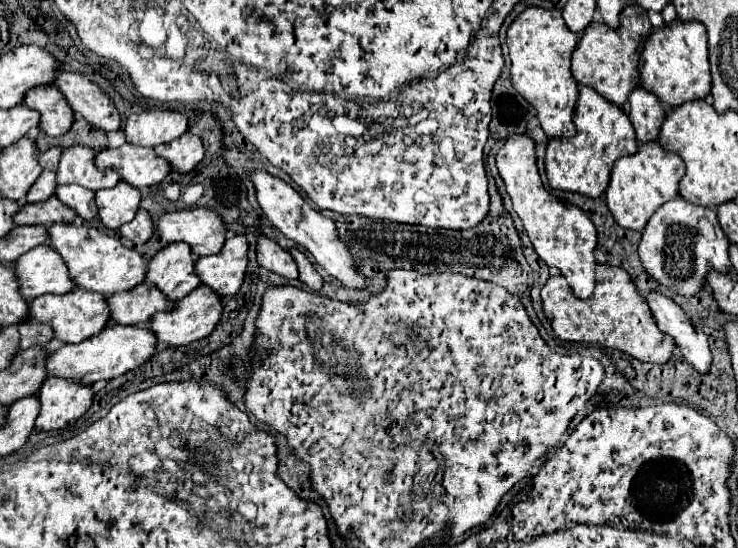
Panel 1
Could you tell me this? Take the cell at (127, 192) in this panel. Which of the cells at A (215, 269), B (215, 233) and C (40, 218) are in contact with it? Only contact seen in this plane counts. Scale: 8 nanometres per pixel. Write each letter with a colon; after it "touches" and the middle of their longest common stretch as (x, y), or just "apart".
A: apart
B: apart
C: apart

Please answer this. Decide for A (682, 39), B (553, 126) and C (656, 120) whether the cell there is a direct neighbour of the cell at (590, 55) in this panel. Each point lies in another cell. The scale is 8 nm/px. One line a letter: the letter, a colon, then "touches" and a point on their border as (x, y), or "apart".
A: touches (639, 57)
B: touches (571, 62)
C: touches (628, 96)

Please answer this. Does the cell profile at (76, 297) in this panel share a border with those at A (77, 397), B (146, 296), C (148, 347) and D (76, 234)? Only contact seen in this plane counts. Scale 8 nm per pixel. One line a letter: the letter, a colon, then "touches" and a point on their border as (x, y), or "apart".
A: apart
B: touches (110, 308)
C: touches (89, 336)
D: touches (91, 291)

